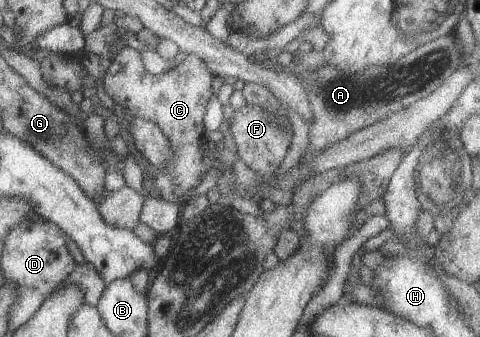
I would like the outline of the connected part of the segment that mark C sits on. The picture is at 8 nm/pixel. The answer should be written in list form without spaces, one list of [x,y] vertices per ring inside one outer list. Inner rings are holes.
[[[127,46],[122,48],[105,66],[102,86],[117,105],[131,112],[132,117],[152,121],[164,133],[172,145],[175,159],[166,166],[153,167],[154,187],[163,201],[183,205],[188,201],[187,192],[198,186],[204,177],[204,153],[201,149],[205,128],[203,118],[206,105],[214,96],[211,80],[213,75],[206,71],[203,61],[196,58],[181,58],[171,71],[163,75],[146,72],[138,52]]]

